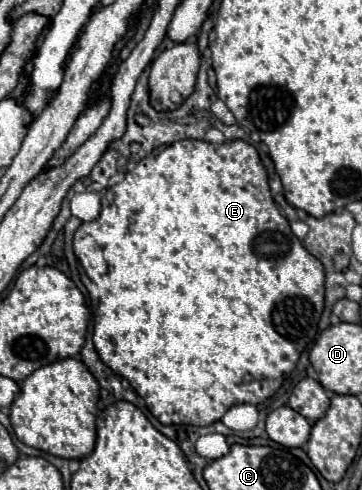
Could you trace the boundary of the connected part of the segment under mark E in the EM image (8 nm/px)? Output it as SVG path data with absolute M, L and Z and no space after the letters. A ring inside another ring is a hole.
M179 140L179 142L173 142L173 144L169 144L169 146L159 146L159 148L155 148L155 150L153 150L149 156L145 156L131 172L127 172L125 178L123 178L119 184L115 184L113 188L109 186L109 188L103 192L103 196L101 196L101 214L99 214L99 218L93 220L93 222L83 222L83 224L77 228L77 234L75 234L75 238L73 238L73 250L75 250L77 262L81 264L81 268L83 268L83 272L85 272L83 276L87 276L87 280L85 280L83 284L85 284L85 288L87 288L89 300L91 300L91 312L93 312L93 318L95 318L93 342L95 342L95 348L97 348L97 354L99 354L101 362L107 364L117 376L129 380L131 388L145 400L149 412L151 412L161 424L209 426L209 424L221 420L223 414L225 414L231 406L235 406L235 404L243 404L243 402L247 402L247 404L261 404L261 402L265 402L271 394L277 392L277 388L279 388L279 386L285 382L285 378L293 372L293 368L295 368L295 364L297 364L297 360L299 360L299 354L307 348L307 344L309 344L309 342L315 338L315 334L317 334L317 322L319 322L321 312L323 312L323 292L325 292L325 290L323 290L323 282L325 282L323 266L321 266L321 262L319 262L315 256L307 254L307 250L303 248L303 244L293 236L293 232L291 232L291 228L289 228L289 222L279 214L279 210L277 210L277 206L275 206L273 198L271 198L269 182L267 182L267 172L265 172L265 168L263 168L261 160L259 160L259 154L257 154L257 150L255 150L251 144L247 144L247 142L243 142L243 140L231 140L231 142L223 142L223 144L209 144L209 142L203 142L203 140Z

